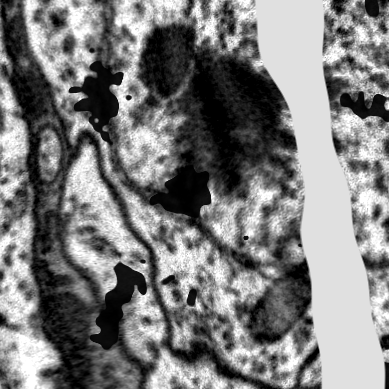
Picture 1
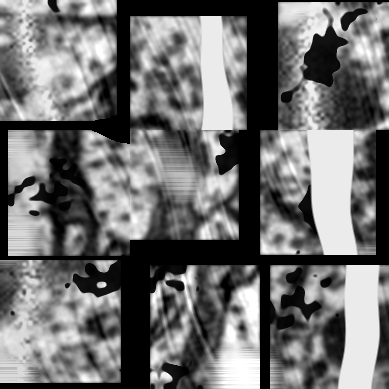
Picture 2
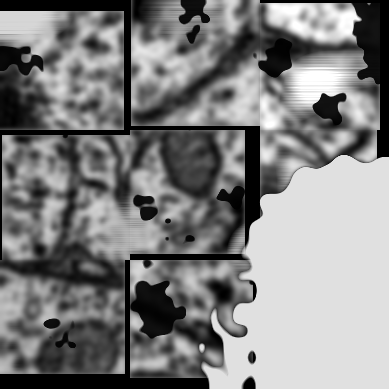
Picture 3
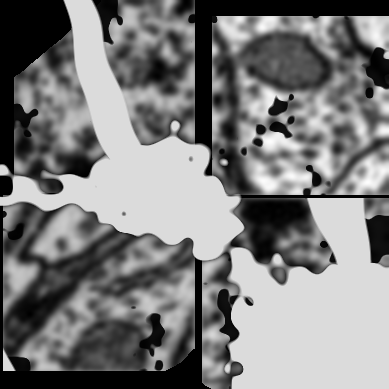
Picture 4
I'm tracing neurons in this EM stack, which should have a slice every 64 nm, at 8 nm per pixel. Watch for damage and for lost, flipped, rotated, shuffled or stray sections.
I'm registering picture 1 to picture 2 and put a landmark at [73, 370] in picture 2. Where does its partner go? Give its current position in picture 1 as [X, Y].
[367, 232]

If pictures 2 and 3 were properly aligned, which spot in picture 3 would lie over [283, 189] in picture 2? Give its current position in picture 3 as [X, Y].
[169, 81]

